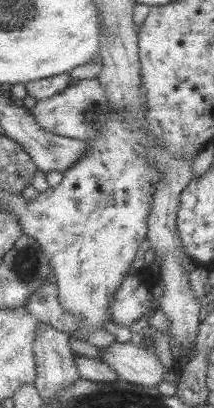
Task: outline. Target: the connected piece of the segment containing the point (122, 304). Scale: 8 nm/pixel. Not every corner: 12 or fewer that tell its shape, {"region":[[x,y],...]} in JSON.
{"region":[[124,277],[112,301],[112,321],[129,327],[150,314],[148,285]]}

